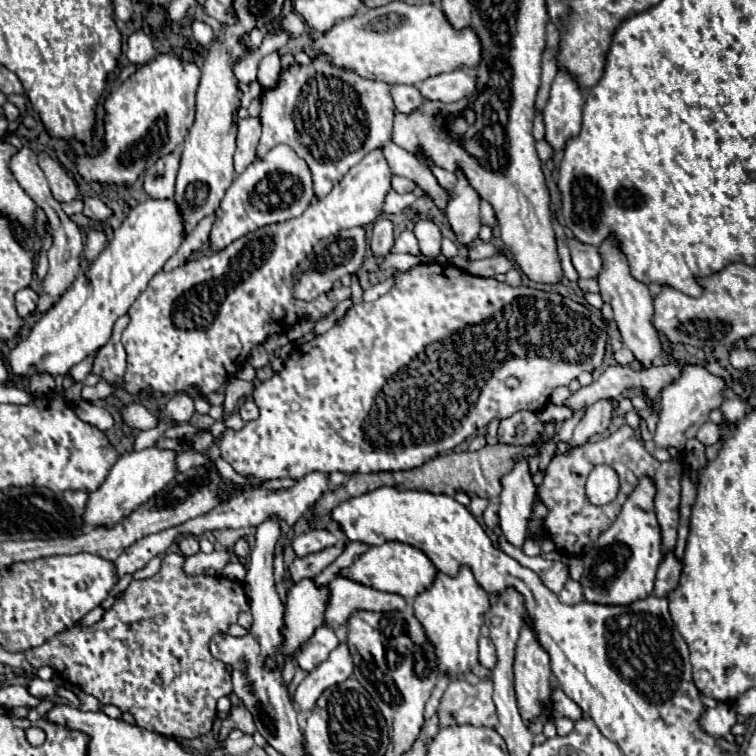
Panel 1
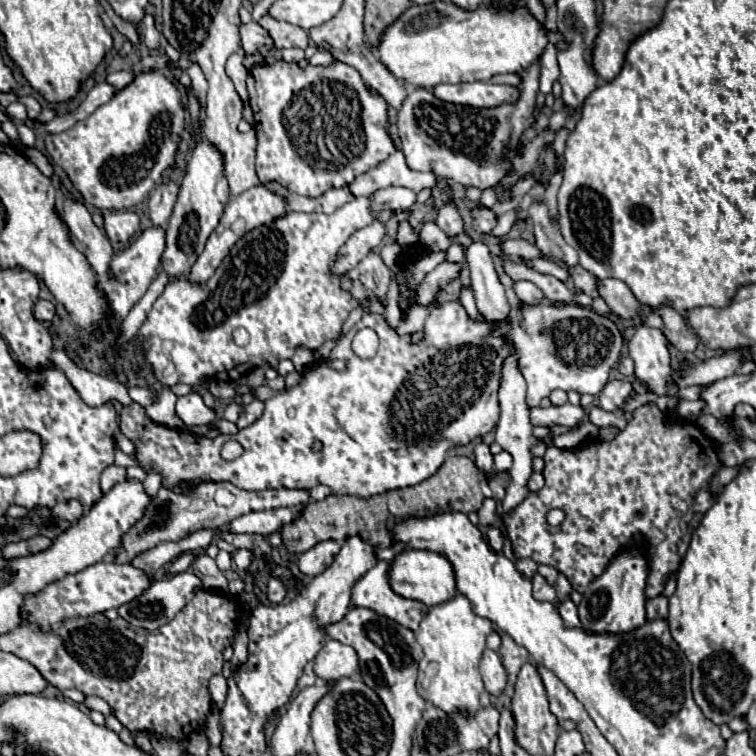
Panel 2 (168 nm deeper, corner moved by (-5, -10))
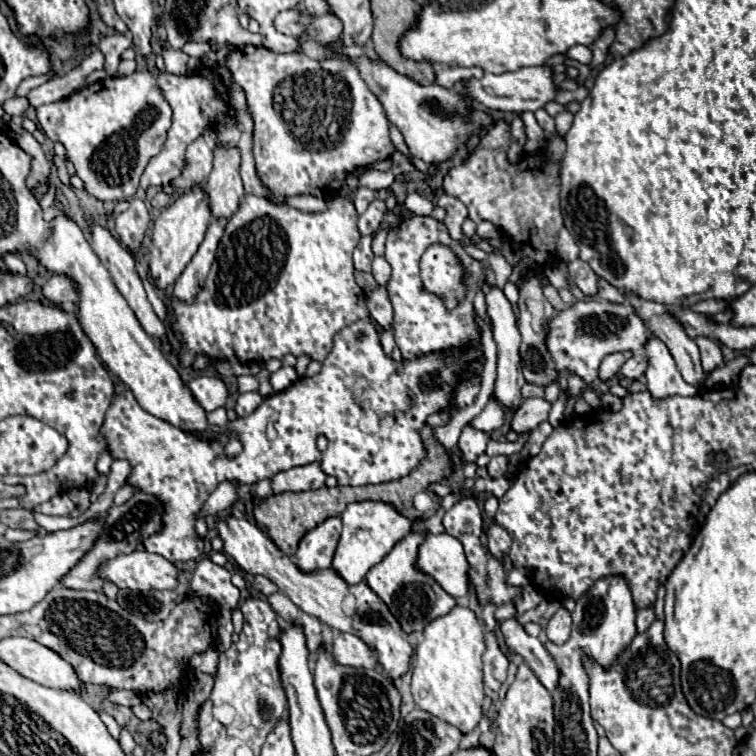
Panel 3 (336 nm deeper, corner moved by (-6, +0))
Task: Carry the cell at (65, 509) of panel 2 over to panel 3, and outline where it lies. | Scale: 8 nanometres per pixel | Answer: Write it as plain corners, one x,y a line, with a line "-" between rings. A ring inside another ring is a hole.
59,494
59,496
35,506
35,512
55,514
55,516
69,516
73,510
75,510
75,504
69,500
67,494

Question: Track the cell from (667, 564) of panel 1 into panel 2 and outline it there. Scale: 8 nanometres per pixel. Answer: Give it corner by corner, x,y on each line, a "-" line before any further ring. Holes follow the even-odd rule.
656,596
646,602
646,618
666,618
668,616
668,600
664,596

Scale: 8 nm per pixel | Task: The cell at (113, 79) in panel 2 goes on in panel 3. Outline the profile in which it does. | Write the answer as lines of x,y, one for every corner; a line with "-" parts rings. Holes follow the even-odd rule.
93,52
89,58
83,60
83,64
75,70
71,70
67,76
63,78
53,78
49,82
45,82
43,86
39,88
33,88
29,94
27,94
27,100
33,108
41,106
41,104
47,104
47,102
57,102
65,96
69,96
73,90
77,90
85,78
93,72
93,70
101,70
104,67
104,56
101,52

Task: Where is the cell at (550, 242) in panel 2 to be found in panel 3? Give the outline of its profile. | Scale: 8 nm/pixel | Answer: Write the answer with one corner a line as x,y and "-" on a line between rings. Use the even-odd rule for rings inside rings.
573,260
569,262
569,276
573,282
581,288
583,294
597,294
597,274
591,270
591,266
583,260

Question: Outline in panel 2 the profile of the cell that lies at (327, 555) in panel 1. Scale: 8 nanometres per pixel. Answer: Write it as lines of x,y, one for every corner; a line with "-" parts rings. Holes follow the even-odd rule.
270,578
270,580
268,580
268,586
266,586
266,596
268,596
268,600
270,600
272,604
280,604
282,598
286,596
286,586
284,586
284,582
278,580
278,578

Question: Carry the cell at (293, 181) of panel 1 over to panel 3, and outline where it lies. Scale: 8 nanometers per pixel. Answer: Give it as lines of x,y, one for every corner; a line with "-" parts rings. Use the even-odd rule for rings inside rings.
213,218
211,220
209,230
205,234
205,240
201,242
197,254
187,264
183,274
177,278
177,282
173,286
173,296
177,296
179,300
185,300
185,302
191,302
195,298
195,294
203,286
203,280
207,278
209,268
215,260
217,244
225,232
225,226
227,226
227,218

